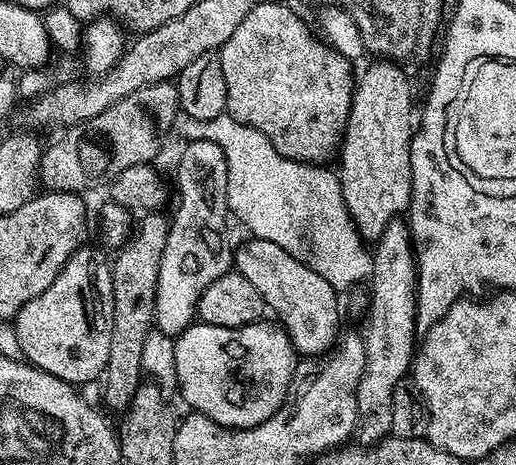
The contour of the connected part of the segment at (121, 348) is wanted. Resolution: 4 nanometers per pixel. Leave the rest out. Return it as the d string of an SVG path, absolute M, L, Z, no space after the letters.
M157 210L144 213L141 221L136 221L132 235L121 248L116 249L117 256L109 272L113 306L109 308L111 343L108 362L104 370L102 401L111 409L124 411L129 407L143 380L141 355L145 338L153 329L156 316L155 290L158 286L159 262L163 258L163 246L167 246L170 217L160 216Z

